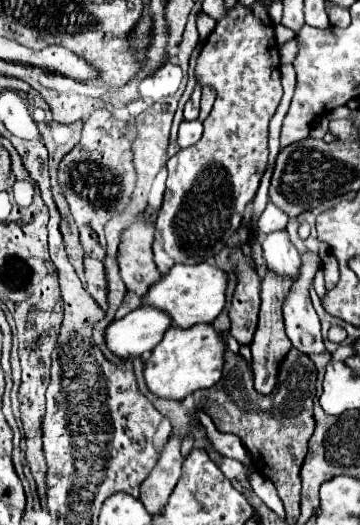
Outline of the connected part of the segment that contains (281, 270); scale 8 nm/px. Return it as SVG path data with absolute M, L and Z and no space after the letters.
M271 232L261 242L263 248L263 262L269 272L277 274L279 278L289 278L291 282L297 282L299 278L299 266L301 258L293 244L289 242L287 232Z

